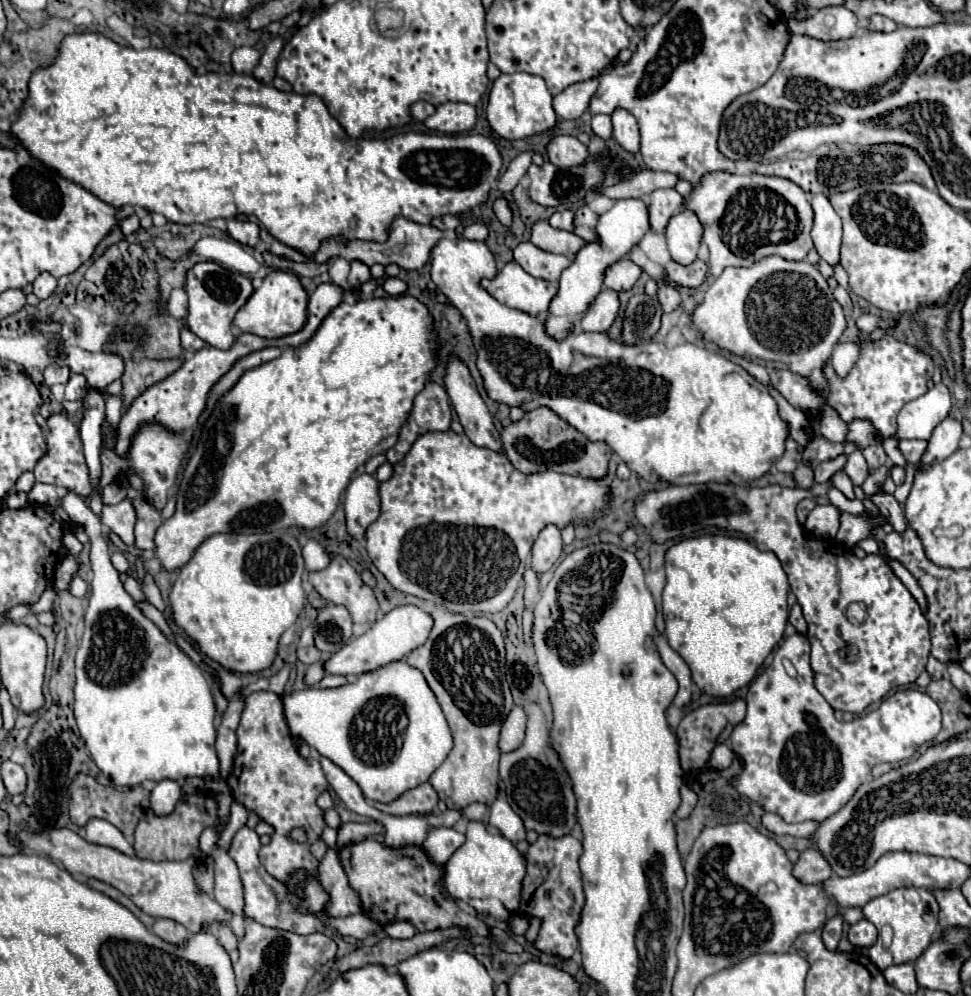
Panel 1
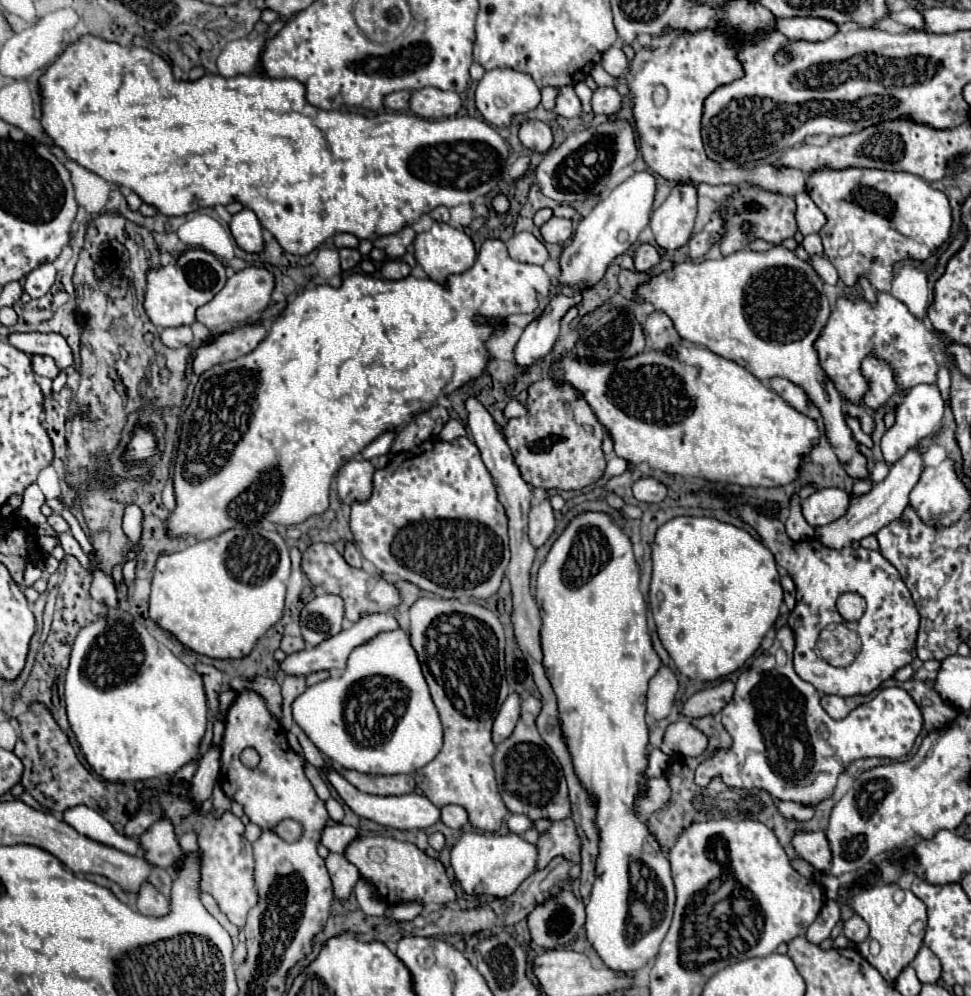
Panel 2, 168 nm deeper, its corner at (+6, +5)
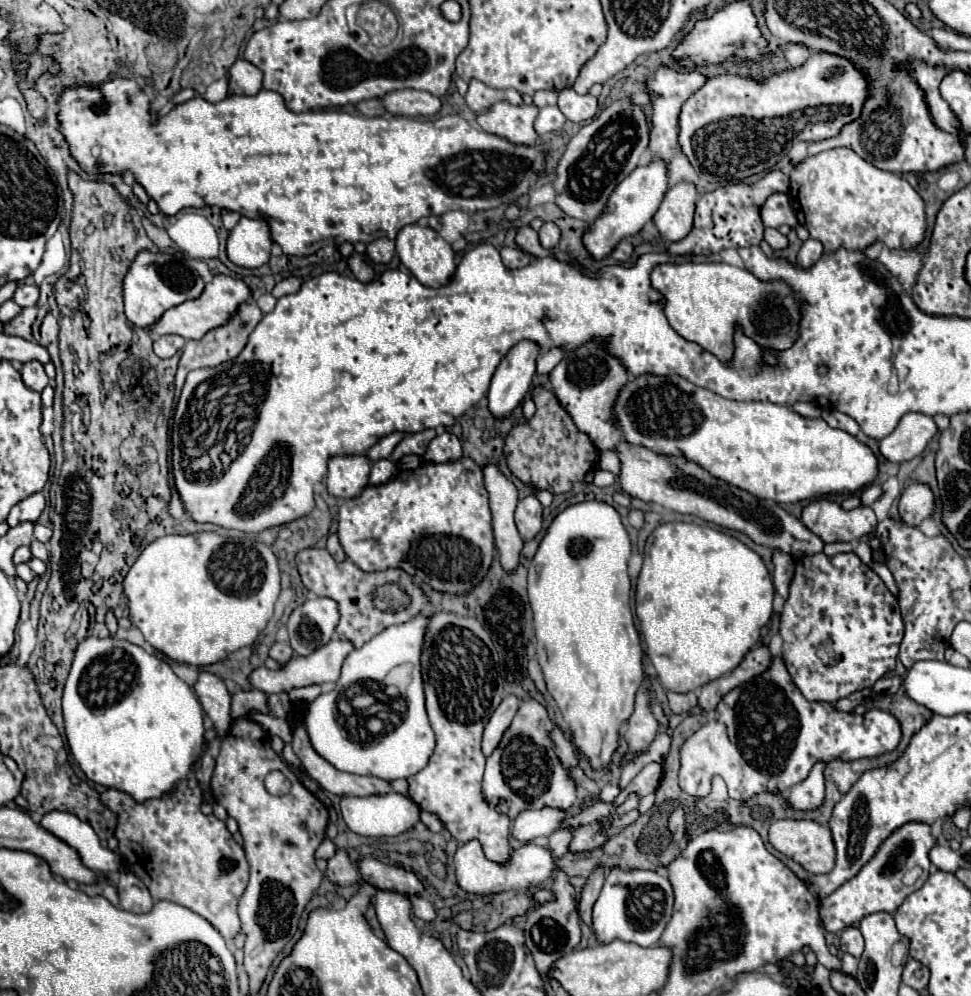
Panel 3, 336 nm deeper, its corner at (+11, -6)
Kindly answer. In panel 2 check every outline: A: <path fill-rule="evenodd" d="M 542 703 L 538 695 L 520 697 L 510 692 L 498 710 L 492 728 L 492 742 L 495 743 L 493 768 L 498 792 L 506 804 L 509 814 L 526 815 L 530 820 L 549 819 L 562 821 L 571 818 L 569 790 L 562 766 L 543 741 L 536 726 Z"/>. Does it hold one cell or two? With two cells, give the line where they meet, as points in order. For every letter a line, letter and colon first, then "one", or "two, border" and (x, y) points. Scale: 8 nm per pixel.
A: two, border (522, 697), (520, 700), (520, 714), (513, 730), (495, 746)

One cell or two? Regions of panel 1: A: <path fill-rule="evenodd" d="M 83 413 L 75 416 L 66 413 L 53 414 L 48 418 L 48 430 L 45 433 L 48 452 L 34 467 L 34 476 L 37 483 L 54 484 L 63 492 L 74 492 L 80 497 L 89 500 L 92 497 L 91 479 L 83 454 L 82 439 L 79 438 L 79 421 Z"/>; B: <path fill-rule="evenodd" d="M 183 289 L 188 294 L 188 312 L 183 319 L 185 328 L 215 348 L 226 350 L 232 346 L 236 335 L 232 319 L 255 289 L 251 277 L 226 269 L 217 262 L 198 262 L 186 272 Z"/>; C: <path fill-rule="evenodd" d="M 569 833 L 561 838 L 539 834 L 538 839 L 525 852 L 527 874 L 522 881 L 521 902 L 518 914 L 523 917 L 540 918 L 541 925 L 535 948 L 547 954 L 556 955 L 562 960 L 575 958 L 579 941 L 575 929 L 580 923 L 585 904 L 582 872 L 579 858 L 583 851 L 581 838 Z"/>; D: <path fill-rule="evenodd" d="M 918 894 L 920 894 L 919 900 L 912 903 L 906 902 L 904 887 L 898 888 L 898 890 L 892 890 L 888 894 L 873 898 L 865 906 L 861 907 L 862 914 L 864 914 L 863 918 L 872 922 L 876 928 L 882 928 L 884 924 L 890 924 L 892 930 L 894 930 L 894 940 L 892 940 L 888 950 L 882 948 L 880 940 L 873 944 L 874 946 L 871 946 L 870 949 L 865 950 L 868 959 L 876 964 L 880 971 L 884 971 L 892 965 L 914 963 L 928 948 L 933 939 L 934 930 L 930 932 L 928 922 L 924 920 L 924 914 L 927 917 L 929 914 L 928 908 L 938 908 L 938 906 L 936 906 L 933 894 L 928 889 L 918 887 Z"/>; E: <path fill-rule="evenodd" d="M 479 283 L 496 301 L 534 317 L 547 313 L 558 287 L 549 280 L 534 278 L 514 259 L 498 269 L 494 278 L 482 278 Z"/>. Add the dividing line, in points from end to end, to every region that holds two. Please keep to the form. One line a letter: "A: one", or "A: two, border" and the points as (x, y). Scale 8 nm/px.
A: one
B: one
C: one
D: one
E: one

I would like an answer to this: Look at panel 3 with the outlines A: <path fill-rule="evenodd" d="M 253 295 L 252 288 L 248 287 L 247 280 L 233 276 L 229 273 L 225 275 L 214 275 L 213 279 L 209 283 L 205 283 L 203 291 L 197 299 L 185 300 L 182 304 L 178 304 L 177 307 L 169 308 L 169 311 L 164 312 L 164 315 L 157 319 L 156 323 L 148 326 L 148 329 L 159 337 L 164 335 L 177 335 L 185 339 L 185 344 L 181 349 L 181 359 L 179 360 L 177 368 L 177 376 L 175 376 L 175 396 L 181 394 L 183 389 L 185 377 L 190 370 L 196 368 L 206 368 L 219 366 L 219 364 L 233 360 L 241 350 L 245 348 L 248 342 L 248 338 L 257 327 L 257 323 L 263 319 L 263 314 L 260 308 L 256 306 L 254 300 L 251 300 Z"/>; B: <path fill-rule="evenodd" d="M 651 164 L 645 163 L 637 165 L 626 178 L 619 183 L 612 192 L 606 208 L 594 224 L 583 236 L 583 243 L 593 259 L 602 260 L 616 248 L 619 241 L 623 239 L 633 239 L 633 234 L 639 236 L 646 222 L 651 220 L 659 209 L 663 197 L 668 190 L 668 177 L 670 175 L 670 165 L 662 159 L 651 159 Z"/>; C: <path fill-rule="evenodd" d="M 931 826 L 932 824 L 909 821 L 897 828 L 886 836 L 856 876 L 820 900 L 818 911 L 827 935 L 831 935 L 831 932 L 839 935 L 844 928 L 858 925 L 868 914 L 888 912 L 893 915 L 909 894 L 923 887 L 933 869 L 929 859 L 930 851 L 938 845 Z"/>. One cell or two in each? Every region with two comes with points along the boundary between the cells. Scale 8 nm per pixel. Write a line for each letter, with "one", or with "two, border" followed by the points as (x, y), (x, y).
A: two, border (250, 300), (242, 302), (221, 325), (212, 327), (198, 339), (187, 339), (185, 341)
B: one
C: one

